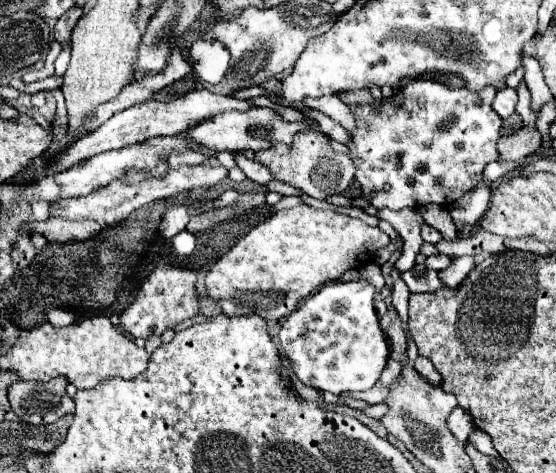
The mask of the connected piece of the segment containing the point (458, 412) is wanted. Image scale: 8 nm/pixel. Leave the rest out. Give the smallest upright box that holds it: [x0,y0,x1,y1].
[446,406,474,442]

